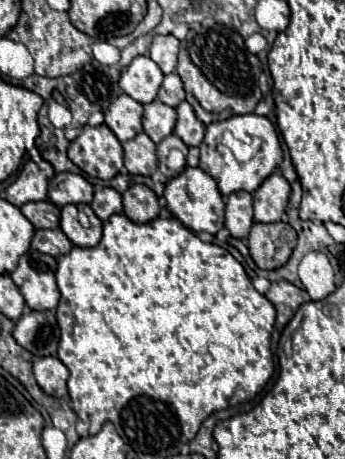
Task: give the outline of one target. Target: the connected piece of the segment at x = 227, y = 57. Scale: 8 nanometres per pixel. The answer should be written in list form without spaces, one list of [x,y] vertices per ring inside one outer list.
[[[193,23],[187,37],[181,41],[177,73],[185,89],[197,97],[201,107],[219,119],[239,113],[253,113],[255,105],[261,101],[261,63],[257,55],[247,51],[245,41],[235,27],[227,27],[223,23]]]

